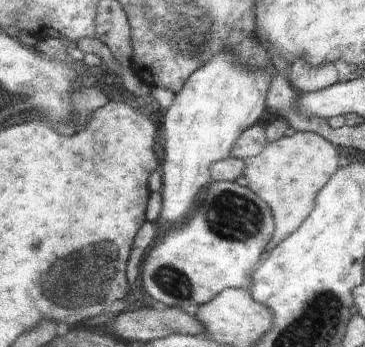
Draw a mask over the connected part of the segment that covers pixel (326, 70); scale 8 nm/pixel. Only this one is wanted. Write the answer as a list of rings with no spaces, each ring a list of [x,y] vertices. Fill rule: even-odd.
[[[298,58],[296,62],[289,66],[286,77],[298,92],[318,91],[319,89],[328,88],[338,82],[338,78],[340,78],[338,70],[332,62],[312,68],[304,62],[304,58]]]

